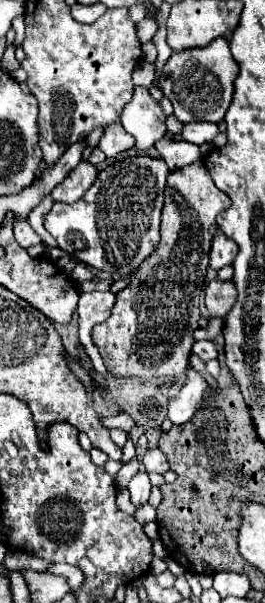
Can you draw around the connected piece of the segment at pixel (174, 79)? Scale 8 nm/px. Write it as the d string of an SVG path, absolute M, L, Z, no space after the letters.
M225 37L207 45L207 49L185 49L183 53L173 53L161 69L159 89L173 103L175 117L181 123L191 121L211 121L219 123L233 97L233 81L237 79L239 65L229 51Z

